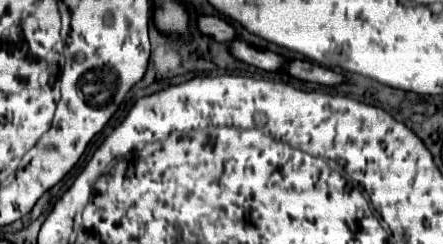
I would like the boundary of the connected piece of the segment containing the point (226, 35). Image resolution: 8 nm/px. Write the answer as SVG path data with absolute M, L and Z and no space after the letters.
M197 16L197 30L201 34L207 34L211 36L213 40L217 42L227 42L227 40L233 40L235 38L235 30L229 22L217 18L217 16Z

